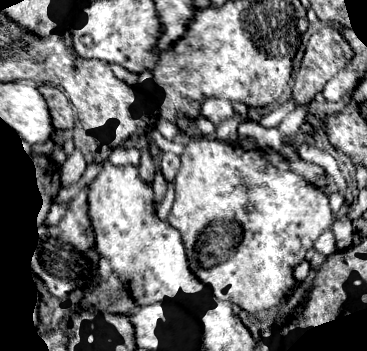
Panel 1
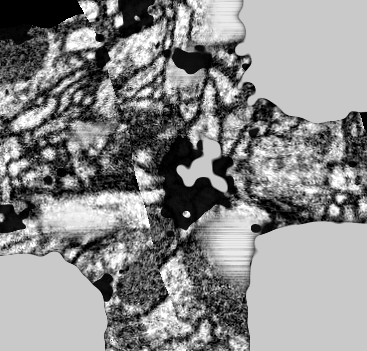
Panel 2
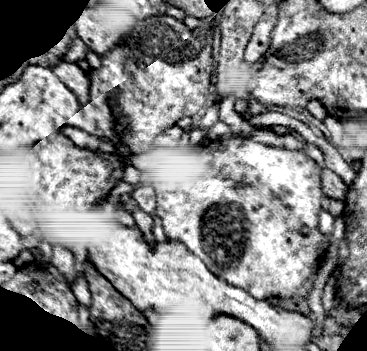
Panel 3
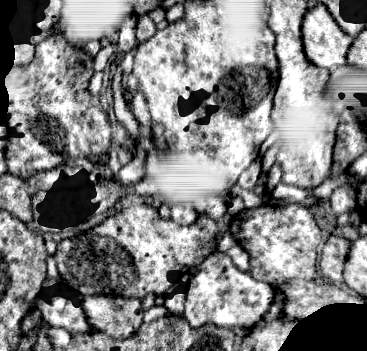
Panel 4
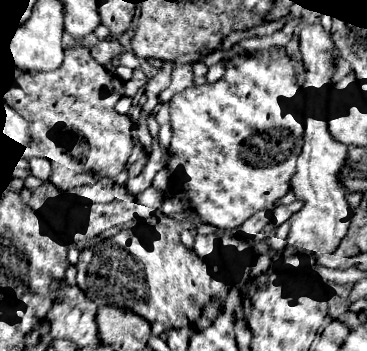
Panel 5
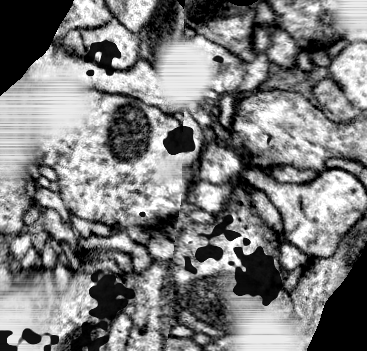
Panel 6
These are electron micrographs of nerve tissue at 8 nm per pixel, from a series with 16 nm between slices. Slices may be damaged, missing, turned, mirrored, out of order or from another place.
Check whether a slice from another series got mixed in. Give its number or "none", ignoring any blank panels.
2

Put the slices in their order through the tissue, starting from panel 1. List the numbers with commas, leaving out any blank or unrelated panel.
1, 4, 3, 5, 6

